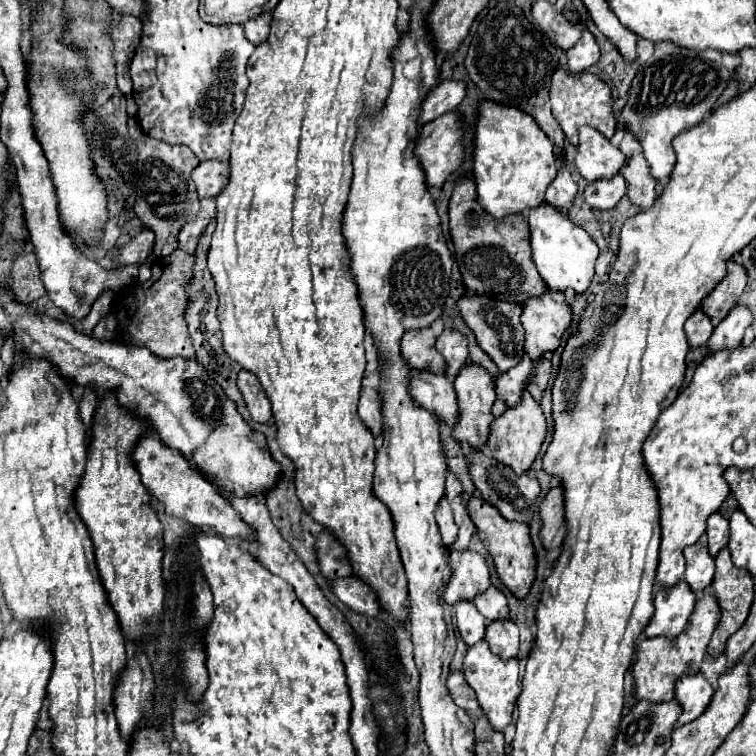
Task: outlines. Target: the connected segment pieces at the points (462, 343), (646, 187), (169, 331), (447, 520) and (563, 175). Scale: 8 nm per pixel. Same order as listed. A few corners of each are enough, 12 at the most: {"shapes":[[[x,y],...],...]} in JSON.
{"shapes":[[[443,330],[437,350],[443,354],[445,376],[455,378],[469,360],[467,338]],[[629,128],[619,142],[627,156],[621,174],[641,210],[657,198],[649,162]],[[193,254],[153,264],[119,296],[129,344],[161,358],[195,356],[185,322]],[[449,502],[437,504],[435,520],[443,536],[443,544],[457,540],[457,524]],[[567,148],[567,168],[547,188],[545,202],[567,214],[577,196],[573,158],[577,148]]]}

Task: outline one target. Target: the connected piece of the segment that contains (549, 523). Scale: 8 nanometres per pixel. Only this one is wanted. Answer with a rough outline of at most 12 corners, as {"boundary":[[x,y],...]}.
{"boundary":[[553,484],[539,512],[547,550],[567,534],[561,484]]}

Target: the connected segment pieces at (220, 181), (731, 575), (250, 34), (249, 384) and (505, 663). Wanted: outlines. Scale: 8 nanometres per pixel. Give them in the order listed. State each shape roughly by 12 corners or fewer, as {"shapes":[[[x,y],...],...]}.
{"shapes":[[[201,162],[193,172],[199,198],[217,196],[229,182],[229,166]],[[717,558],[713,590],[721,620],[707,654],[717,658],[749,614],[753,576]],[[271,14],[243,24],[245,38],[259,46],[269,38]],[[241,370],[237,386],[253,420],[273,418],[269,398],[257,376]],[[485,640],[463,660],[495,730],[511,722],[521,694],[517,658],[501,660]]]}

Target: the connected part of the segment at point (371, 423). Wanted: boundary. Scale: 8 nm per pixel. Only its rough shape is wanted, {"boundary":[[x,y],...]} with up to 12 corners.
{"boundary":[[363,386],[361,422],[379,436],[383,432],[377,386]]}

